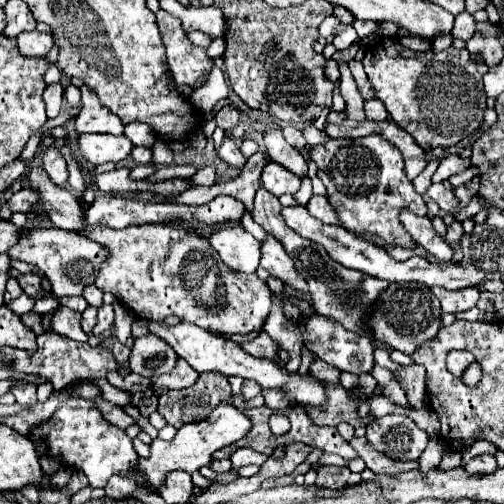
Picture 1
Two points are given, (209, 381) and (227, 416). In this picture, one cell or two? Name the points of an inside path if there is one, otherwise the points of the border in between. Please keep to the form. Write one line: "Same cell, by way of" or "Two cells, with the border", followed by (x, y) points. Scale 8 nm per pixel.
Two cells, with the border (186, 423), (202, 422), (203, 419), (208, 419), (211, 411), (214, 411), (215, 407), (219, 406), (219, 403), (225, 402), (233, 405)

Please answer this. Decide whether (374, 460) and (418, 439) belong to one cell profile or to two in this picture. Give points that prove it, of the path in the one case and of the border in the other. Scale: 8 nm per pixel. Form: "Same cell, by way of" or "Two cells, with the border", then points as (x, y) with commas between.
Two cells, with the border (365, 437), (368, 439), (368, 442), (374, 447), (374, 450), (377, 450), (378, 452), (385, 454), (388, 458), (400, 462), (419, 461)

